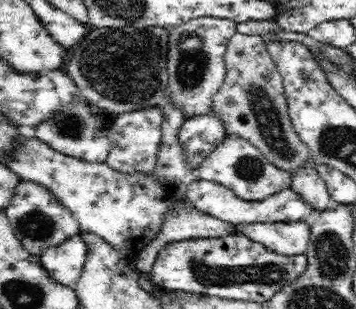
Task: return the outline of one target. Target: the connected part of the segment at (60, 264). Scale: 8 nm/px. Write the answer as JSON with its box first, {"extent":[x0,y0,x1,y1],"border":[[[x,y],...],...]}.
{"extent":[40,231,88,287],"border":[[[79,231],[61,241],[59,245],[48,247],[40,260],[55,281],[72,287],[83,273],[88,251],[84,234]]]}

